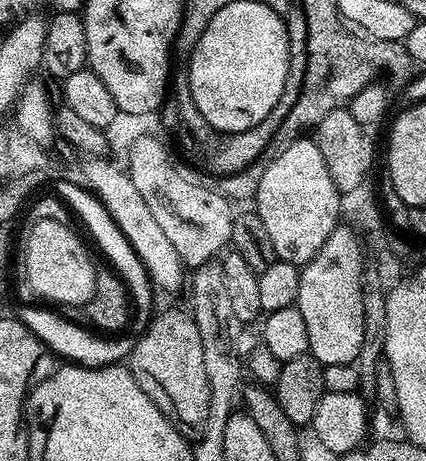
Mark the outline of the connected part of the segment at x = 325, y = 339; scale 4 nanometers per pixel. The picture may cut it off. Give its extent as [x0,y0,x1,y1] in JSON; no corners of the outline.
[295,226,364,364]

